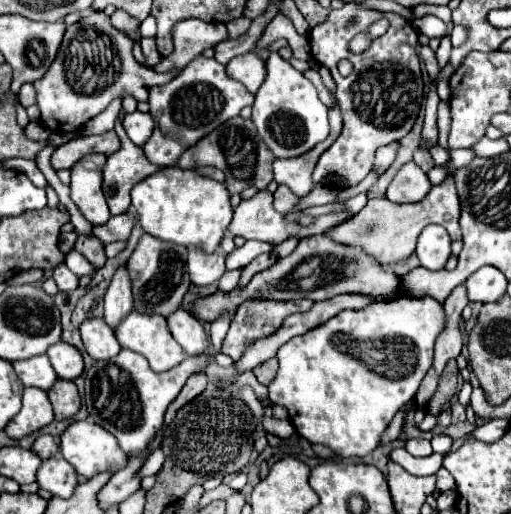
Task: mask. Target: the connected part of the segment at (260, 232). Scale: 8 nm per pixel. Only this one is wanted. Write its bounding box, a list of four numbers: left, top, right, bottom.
[230,190,350,244]

